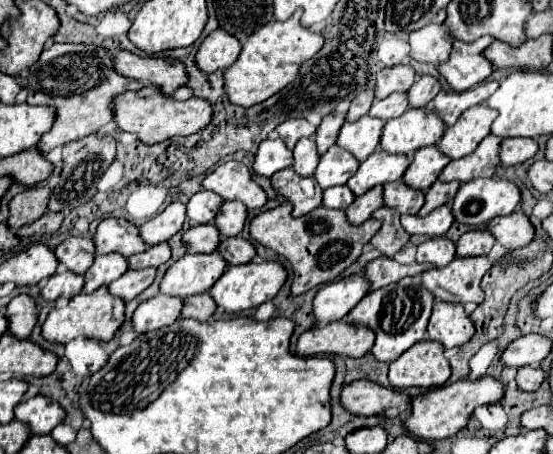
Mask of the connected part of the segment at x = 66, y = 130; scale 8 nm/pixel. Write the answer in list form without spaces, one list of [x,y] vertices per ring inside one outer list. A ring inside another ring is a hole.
[[[49,43],[37,63],[29,67],[27,77],[27,103],[29,105],[47,105],[55,109],[55,123],[49,133],[45,133],[37,149],[47,155],[51,149],[83,139],[95,133],[99,127],[113,119],[111,101],[115,95],[125,89],[141,89],[141,81],[127,81],[113,69],[111,51],[103,47],[85,47],[73,43]]]

